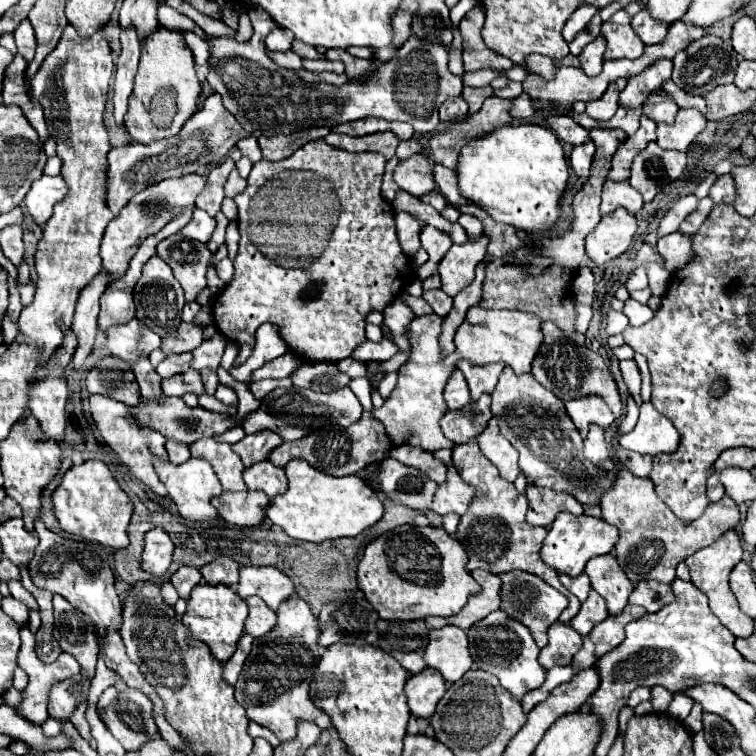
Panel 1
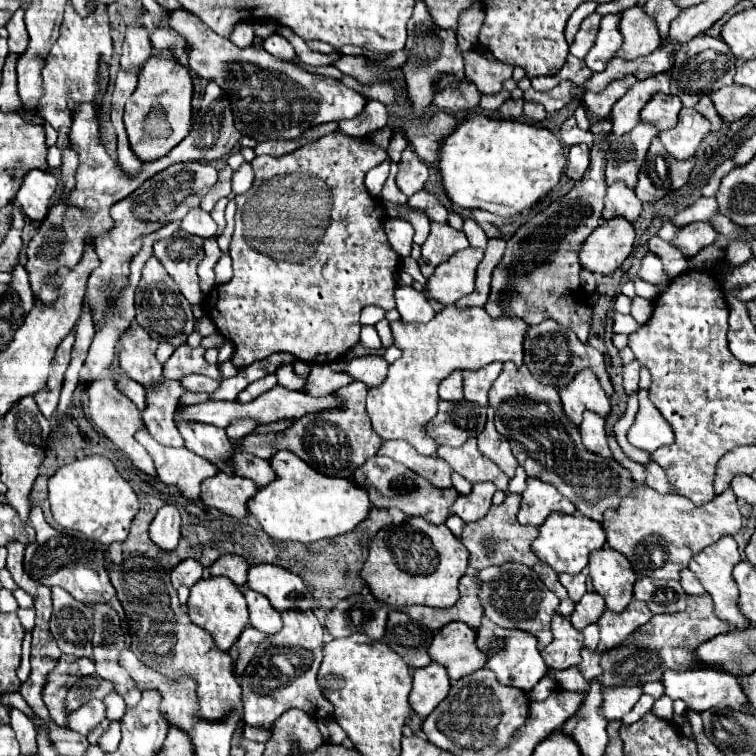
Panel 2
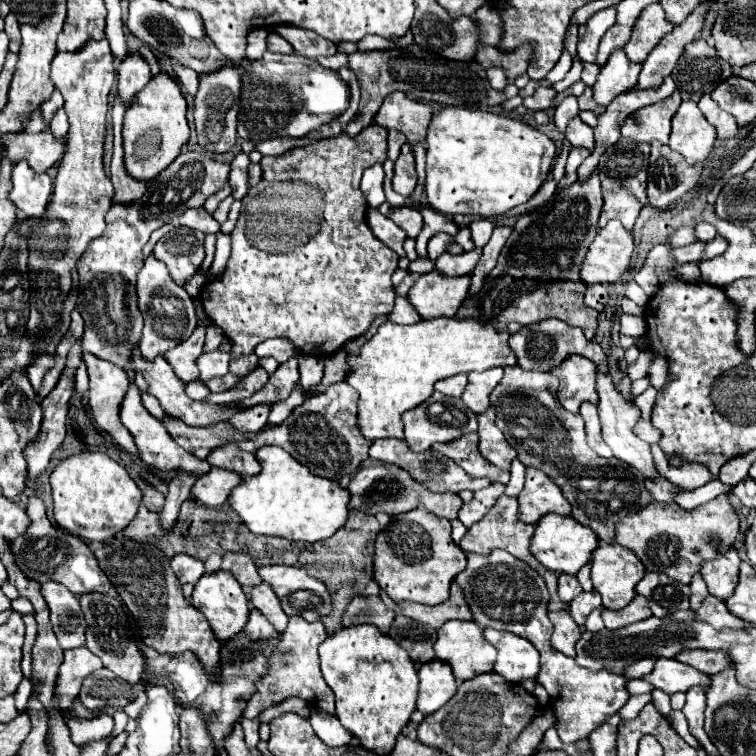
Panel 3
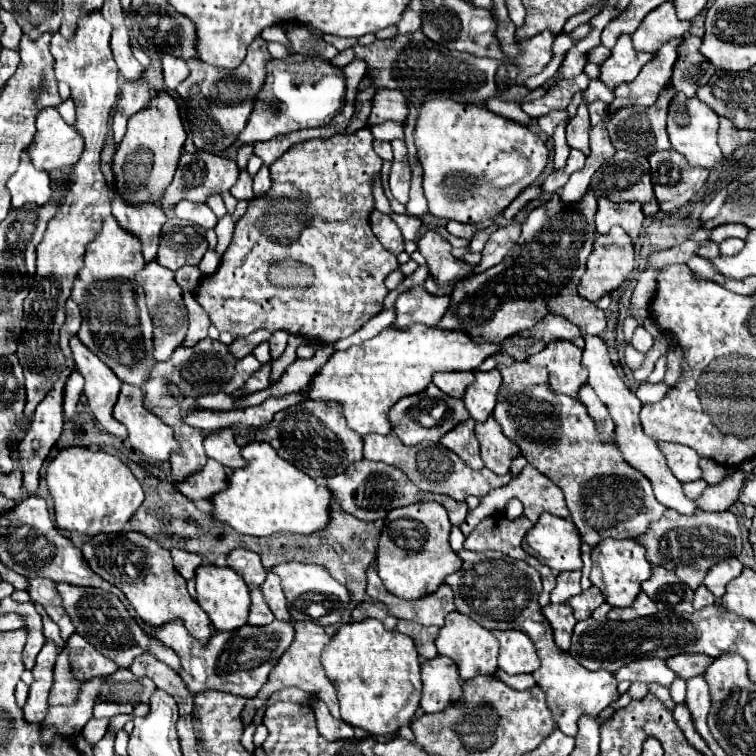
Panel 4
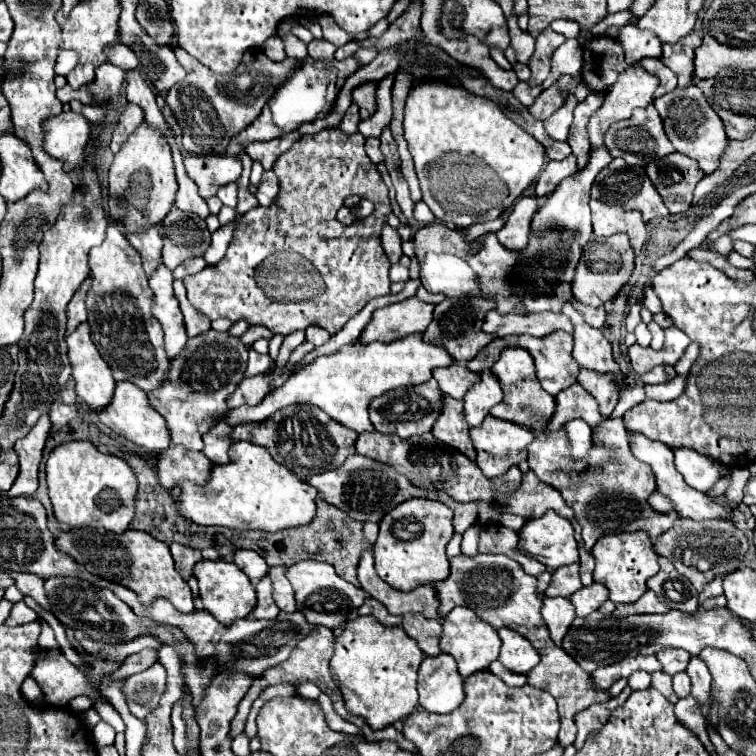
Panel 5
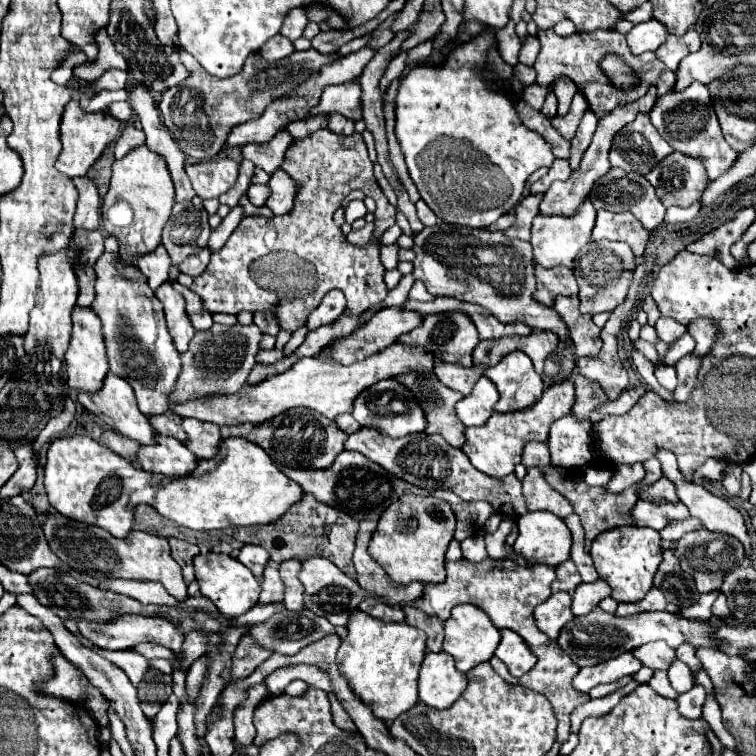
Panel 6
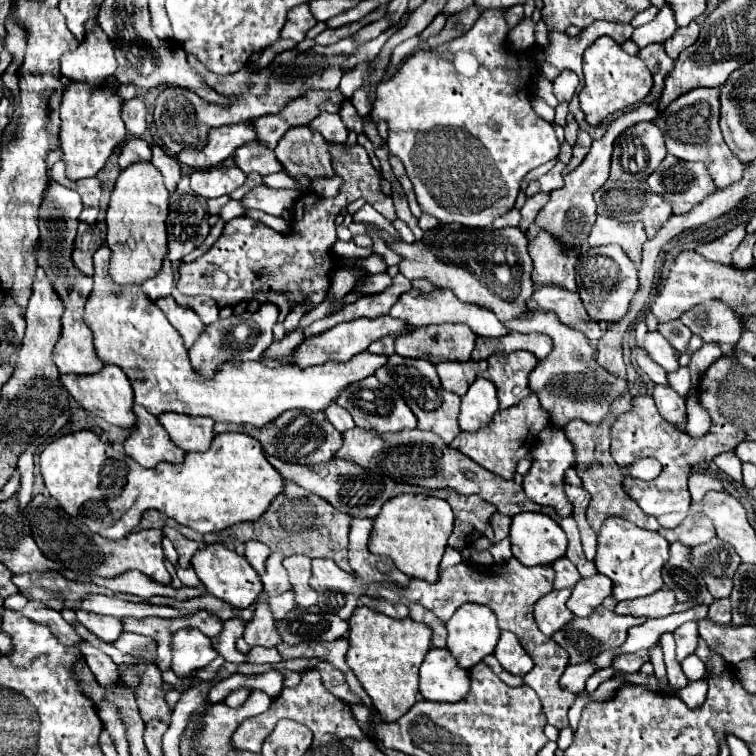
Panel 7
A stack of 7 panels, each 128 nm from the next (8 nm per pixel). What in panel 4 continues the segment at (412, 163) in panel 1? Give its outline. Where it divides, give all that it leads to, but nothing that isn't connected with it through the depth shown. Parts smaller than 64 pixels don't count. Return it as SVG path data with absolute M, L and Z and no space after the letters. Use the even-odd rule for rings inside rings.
M392 140L394 148L394 160L390 170L390 190L392 196L406 204L408 202L408 190L410 190L410 162L408 162L408 150L404 140Z

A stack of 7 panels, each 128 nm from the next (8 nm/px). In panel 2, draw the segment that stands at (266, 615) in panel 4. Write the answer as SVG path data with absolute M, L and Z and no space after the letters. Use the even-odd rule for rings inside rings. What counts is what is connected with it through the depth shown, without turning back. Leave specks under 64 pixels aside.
M246 626L242 636L238 638L238 646L236 646L236 662L234 662L234 674L240 676L244 672L244 668L248 666L248 662L252 660L260 640L264 640L264 634L256 632L256 628Z

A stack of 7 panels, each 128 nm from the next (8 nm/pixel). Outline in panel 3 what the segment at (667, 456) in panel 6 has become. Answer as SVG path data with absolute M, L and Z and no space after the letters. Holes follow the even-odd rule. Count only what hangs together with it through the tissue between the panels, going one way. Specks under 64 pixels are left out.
M598 372L598 394L600 394L598 414L600 414L600 420L602 420L602 438L604 438L604 442L610 446L612 454L614 454L618 460L622 460L622 462L630 464L632 468L640 470L646 478L656 476L656 468L654 468L654 462L652 462L650 446L644 444L644 440L640 440L640 438L634 434L634 426L636 426L636 422L640 420L640 410L636 408L636 404L624 400L624 396L614 388L610 374Z

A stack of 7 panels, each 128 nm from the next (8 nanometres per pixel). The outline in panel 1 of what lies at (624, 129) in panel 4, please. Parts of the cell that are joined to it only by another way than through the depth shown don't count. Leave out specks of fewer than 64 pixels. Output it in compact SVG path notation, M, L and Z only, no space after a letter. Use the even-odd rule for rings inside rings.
M656 90L652 92L652 96L648 96L648 100L644 102L644 114L654 120L656 124L666 122L670 124L678 112L678 104L674 102L672 96L668 96L664 90Z

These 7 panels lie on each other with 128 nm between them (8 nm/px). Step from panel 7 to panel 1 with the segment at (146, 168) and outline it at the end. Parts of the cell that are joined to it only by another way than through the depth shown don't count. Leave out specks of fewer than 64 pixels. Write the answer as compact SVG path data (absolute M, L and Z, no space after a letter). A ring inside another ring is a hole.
M160 26L154 34L142 40L140 66L128 100L128 112L124 116L124 126L132 140L150 144L152 140L170 138L180 132L184 122L198 110L198 96L202 94L202 84L194 66L192 50L178 30L166 30Z

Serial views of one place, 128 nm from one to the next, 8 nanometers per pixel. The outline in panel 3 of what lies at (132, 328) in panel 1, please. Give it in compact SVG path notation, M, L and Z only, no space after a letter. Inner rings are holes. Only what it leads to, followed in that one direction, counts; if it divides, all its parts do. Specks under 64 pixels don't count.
M134 348L132 350L132 372L136 374L142 374L146 384L148 384L148 392L158 398L160 406L164 408L164 412L168 416L174 416L178 420L182 420L186 426L192 426L192 428L210 428L222 420L228 420L228 416L232 416L236 410L240 408L224 408L224 406L214 406L214 404L206 404L206 402L196 402L192 398L186 396L184 392L184 382L182 380L176 380L174 372L172 372L172 366L162 358L162 356L156 356L154 360L146 360L140 352L140 348Z

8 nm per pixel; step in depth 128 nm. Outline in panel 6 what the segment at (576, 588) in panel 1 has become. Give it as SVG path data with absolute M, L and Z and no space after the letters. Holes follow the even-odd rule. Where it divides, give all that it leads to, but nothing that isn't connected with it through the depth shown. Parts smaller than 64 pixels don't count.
M566 560L560 566L556 566L556 580L552 582L552 592L568 592L568 594L572 594L580 582L582 580L580 580L580 574L578 574L574 562Z

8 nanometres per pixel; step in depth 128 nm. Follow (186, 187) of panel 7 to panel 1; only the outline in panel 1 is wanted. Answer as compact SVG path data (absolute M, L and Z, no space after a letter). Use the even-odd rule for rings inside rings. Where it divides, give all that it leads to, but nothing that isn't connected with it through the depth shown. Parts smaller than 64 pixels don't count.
M178 234L158 244L158 256L172 268L174 278L180 282L186 294L186 302L196 300L198 292L206 286L206 268L210 262L210 250L206 244L194 240L180 240Z

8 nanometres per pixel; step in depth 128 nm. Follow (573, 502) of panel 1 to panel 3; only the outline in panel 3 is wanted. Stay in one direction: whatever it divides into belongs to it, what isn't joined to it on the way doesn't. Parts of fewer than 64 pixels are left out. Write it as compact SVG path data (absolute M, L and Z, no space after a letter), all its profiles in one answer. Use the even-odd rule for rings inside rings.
M526 468L524 490L517 498L521 521L525 524L538 524L538 520L548 512L570 514L570 502L562 496L560 488L536 468Z

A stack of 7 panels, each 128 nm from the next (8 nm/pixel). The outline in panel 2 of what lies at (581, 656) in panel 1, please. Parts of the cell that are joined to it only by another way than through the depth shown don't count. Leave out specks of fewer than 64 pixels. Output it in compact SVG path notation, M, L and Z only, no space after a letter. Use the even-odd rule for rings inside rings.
M590 624L588 628L584 628L584 646L588 650L596 650L596 644L598 644L598 624Z

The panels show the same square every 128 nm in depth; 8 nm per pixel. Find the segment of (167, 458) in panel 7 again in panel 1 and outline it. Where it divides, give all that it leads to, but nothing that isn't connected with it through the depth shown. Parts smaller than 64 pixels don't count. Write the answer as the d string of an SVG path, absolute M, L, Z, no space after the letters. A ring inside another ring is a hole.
M222 492L216 500L216 510L220 516L234 526L260 526L264 520L264 510L270 506L270 498L264 492Z

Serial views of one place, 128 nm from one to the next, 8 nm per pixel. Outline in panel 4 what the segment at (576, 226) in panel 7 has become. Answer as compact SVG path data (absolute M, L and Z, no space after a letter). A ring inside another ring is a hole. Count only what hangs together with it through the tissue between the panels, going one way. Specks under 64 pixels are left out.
M682 38L668 40L654 58L640 70L640 76L636 80L622 84L616 88L616 98L610 104L610 110L622 110L626 106L652 106L658 98L658 94L666 88L672 76L672 66L678 58L678 46Z

